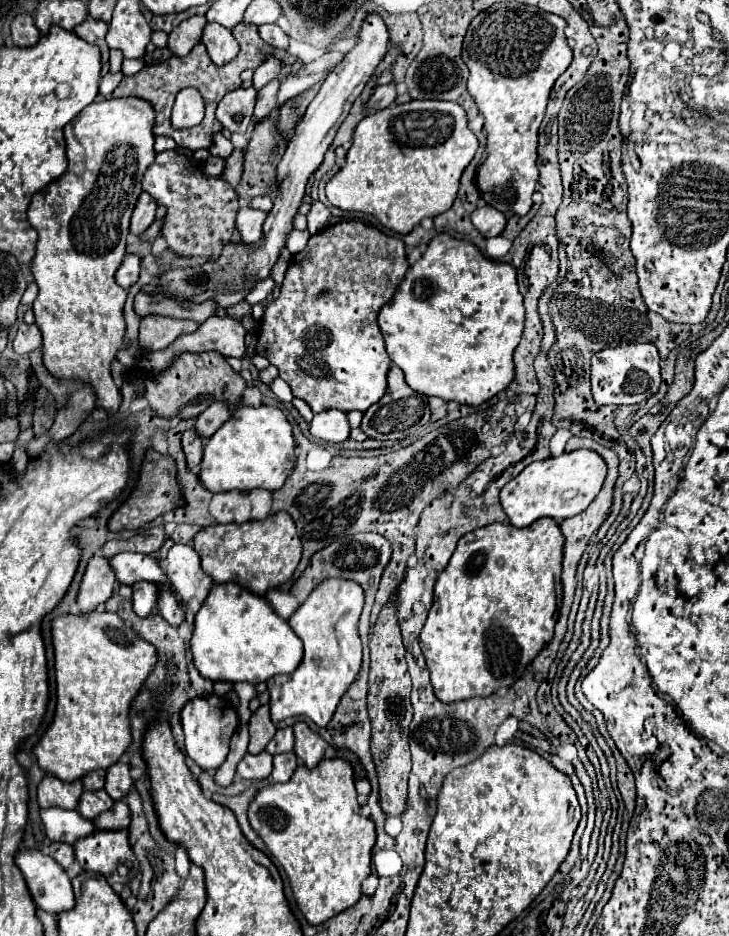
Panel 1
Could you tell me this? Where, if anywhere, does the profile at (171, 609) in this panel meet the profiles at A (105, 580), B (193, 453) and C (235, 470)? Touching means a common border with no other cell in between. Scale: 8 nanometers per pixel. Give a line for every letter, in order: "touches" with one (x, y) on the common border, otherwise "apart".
A: apart
B: apart
C: apart

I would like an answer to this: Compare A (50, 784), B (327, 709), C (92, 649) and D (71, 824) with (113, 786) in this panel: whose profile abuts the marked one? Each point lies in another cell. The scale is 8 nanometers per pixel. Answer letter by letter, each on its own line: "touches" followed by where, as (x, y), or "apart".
A: apart
B: apart
C: touches (114, 764)
D: apart

